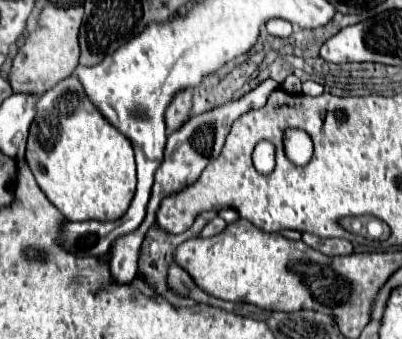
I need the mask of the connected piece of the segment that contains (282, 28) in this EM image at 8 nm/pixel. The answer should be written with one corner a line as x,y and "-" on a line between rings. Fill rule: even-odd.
271,18
271,20
267,20
265,28
267,28
269,34
279,36
279,38
287,38
291,34
291,22
287,22
283,18

